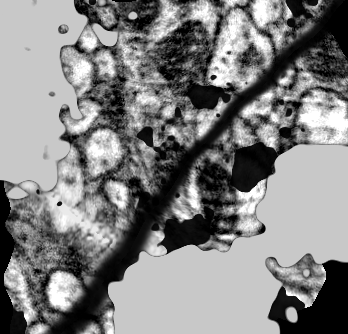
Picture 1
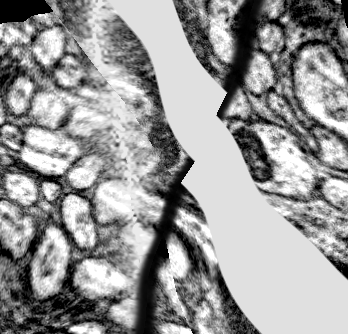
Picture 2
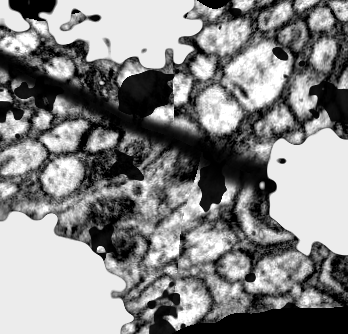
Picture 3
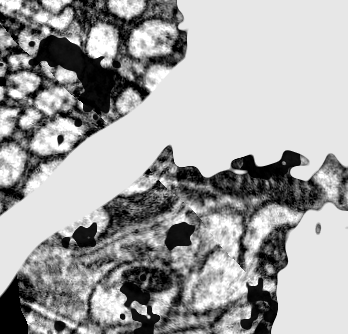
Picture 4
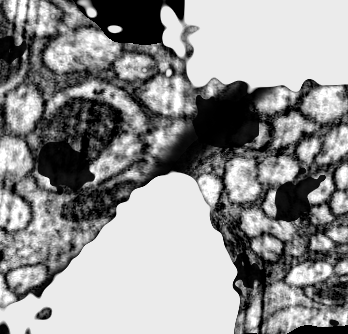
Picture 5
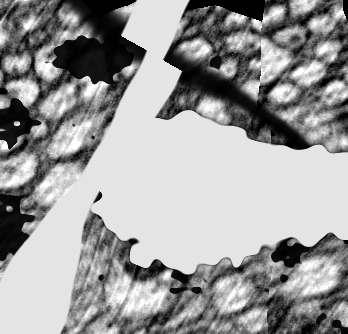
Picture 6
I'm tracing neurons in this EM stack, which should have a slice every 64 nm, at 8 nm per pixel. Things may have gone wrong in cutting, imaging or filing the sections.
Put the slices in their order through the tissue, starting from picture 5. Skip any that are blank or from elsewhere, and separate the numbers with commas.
5, 3, 4, 6, 2, 1

